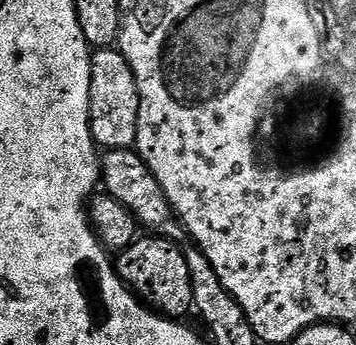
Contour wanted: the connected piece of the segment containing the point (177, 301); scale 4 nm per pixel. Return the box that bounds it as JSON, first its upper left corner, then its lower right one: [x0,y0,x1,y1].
[114,233,195,321]

